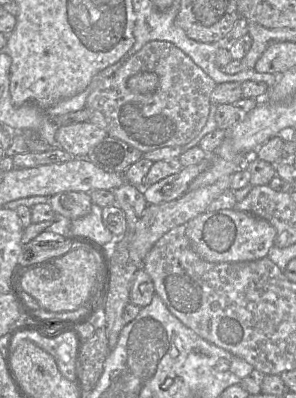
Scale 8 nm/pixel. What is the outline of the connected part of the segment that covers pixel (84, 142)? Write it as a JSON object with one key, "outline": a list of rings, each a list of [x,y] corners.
{"outline":[[[89,121],[61,126],[56,131],[60,148],[76,158],[87,158],[89,152],[107,133]]]}

